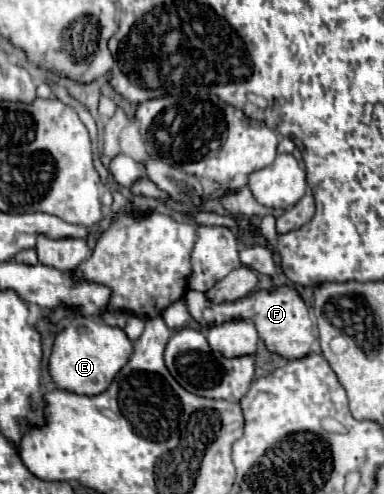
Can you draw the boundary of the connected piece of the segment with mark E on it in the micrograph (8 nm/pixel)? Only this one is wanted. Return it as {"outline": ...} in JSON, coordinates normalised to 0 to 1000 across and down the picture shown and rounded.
{"outline":[[[193,640],[182,656],[146,680],[135,717],[125,729],[125,753],[141,777],[161,789],[245,802],[271,794],[307,749],[333,733],[344,717],[344,692],[307,660],[281,660],[240,640]]]}

